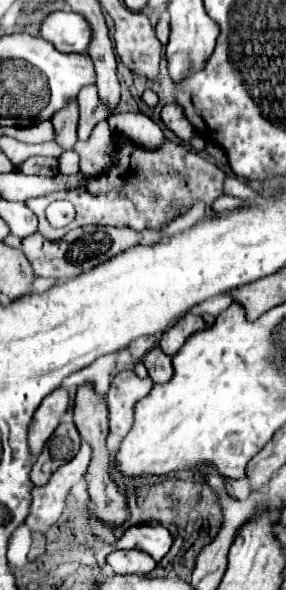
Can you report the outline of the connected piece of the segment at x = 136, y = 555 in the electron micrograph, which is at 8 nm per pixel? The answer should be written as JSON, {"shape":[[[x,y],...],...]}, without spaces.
{"shape":[[[114,550],[108,554],[108,566],[114,574],[148,574],[154,570],[156,562],[140,550]]]}

